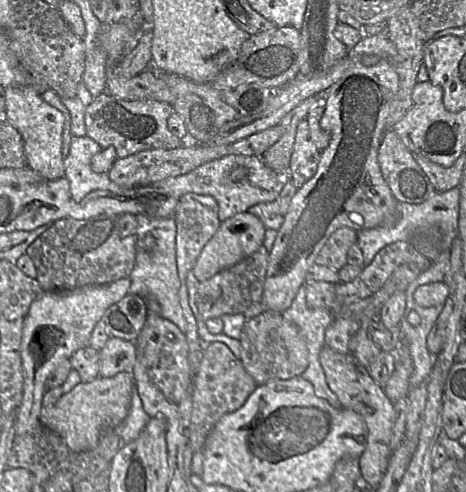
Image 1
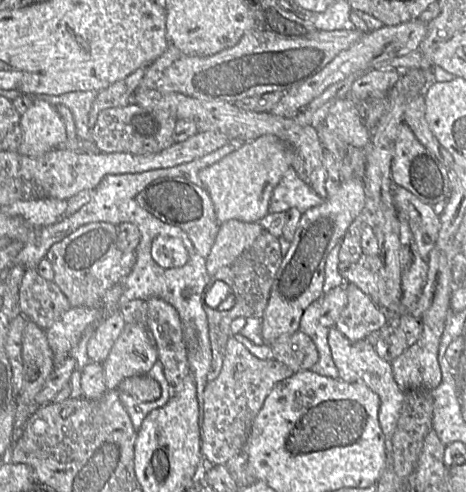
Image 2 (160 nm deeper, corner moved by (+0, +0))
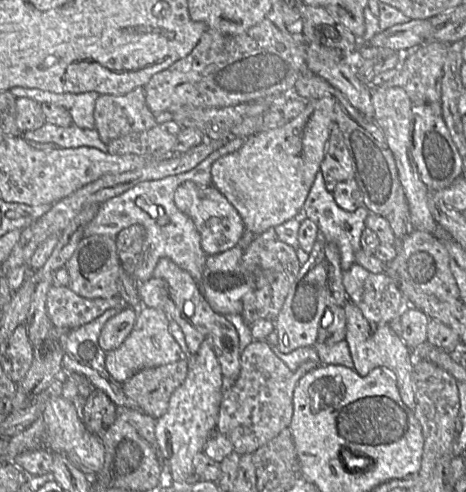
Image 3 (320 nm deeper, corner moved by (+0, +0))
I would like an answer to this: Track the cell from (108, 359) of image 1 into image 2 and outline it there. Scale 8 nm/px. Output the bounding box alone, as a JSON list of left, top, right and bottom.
[102,325,158,389]

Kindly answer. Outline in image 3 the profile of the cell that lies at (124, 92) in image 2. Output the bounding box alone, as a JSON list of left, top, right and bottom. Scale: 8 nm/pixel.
[94,87,160,143]

